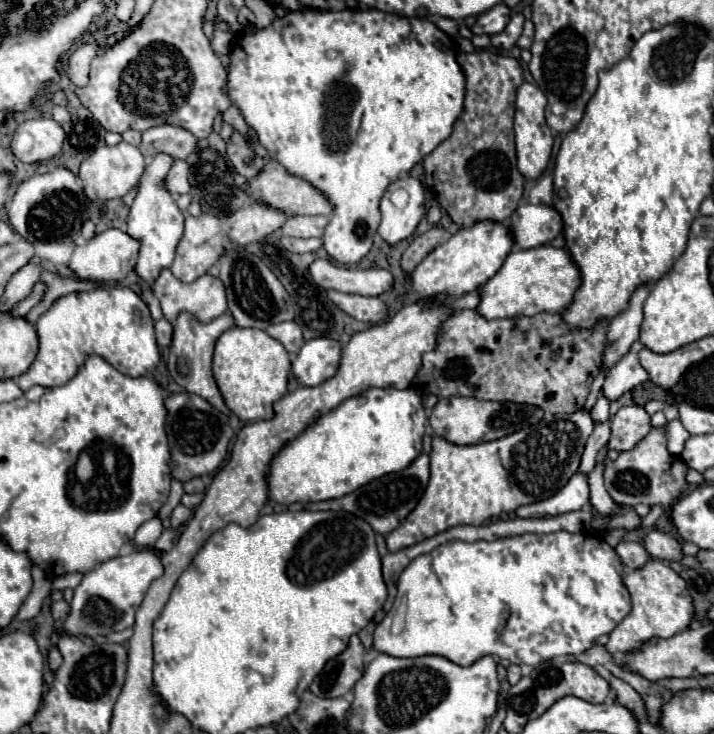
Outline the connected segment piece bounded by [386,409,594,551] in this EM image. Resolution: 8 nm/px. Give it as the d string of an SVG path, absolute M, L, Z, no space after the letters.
M578 409L576 413L570 415L548 413L534 427L526 427L522 431L516 431L514 435L506 435L502 439L470 447L458 447L454 443L446 443L446 439L436 435L432 439L432 453L430 453L430 483L416 509L400 523L398 529L386 535L388 551L400 551L456 525L482 525L490 517L516 511L520 505L536 503L548 499L550 495L556 495L568 483L568 479L578 471L584 445L592 431L594 431L594 421L590 419L590 413L586 409Z

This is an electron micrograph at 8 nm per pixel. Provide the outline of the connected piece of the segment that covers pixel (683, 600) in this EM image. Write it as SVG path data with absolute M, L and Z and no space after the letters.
M652 559L642 569L626 573L624 585L630 591L632 611L608 635L606 649L612 655L630 653L630 651L642 647L642 643L646 643L652 637L670 637L670 635L676 635L678 631L684 631L686 627L690 627L690 623L694 619L694 601L688 593L686 581L672 567L664 565L658 559Z

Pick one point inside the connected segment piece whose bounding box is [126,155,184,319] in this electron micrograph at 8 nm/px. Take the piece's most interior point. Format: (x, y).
(154, 219)

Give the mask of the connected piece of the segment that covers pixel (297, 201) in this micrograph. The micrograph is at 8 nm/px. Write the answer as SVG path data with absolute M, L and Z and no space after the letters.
M268 161L248 187L262 191L262 203L292 215L330 215L334 211L322 191L306 179L290 175L278 161Z

